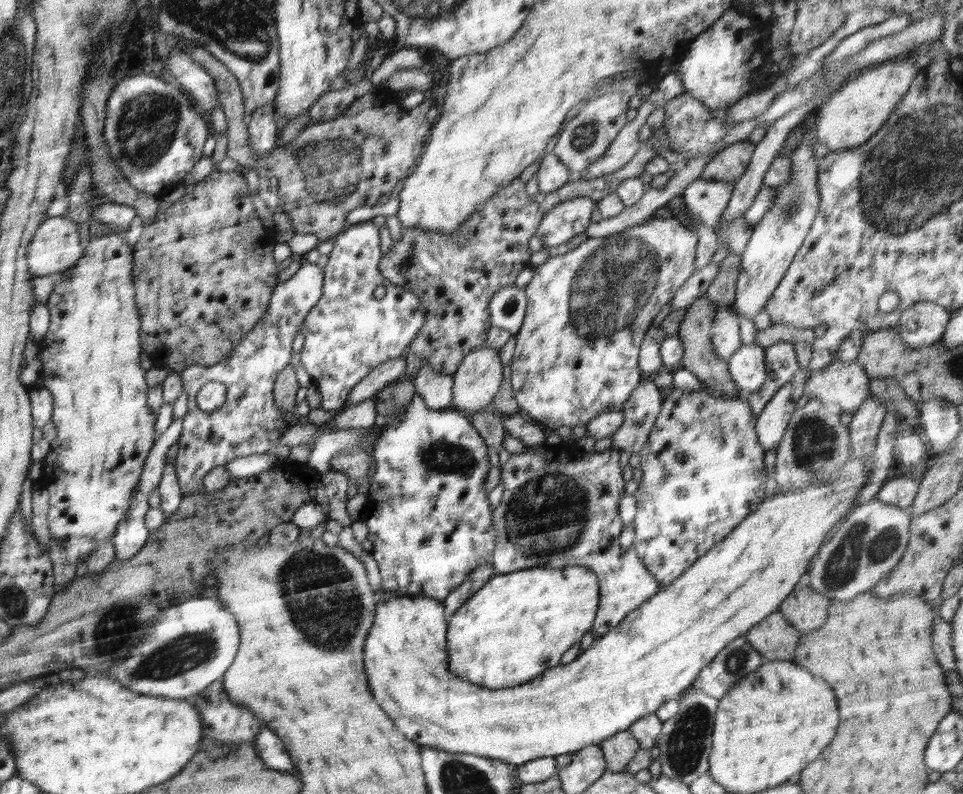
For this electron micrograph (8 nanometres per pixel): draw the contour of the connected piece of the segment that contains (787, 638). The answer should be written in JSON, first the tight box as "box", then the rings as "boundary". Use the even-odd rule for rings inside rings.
{"box":[746,612,800,662],"boundary":[[[780,612],[766,616],[746,634],[746,639],[765,662],[794,659],[794,650],[800,642],[798,631]]]}

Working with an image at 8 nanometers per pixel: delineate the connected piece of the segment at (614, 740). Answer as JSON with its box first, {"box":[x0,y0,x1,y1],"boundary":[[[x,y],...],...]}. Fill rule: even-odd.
{"box":[599,729,641,772],"boundary":[[[629,729],[617,732],[615,736],[605,739],[599,745],[606,760],[606,768],[612,772],[624,771],[636,756],[636,752],[641,749]]]}

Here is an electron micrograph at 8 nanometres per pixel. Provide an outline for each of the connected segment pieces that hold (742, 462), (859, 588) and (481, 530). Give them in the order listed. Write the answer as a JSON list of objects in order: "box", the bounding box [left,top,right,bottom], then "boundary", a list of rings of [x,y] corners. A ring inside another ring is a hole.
[{"box":[632,388,768,586],"boundary":[[[676,388],[665,396],[649,438],[639,452],[639,484],[633,496],[637,513],[633,520],[636,537],[632,548],[660,586],[668,586],[684,574],[692,563],[714,544],[725,540],[765,500],[768,480],[765,451],[758,442],[755,428],[756,416],[745,397],[724,398],[704,391]]]},{"box":[808,499,913,602],"boundary":[[[877,499],[854,508],[854,511],[849,513],[836,535],[817,552],[815,561],[808,571],[809,586],[816,589],[819,594],[826,596],[831,602],[850,601],[856,595],[870,591],[902,558],[909,544],[910,526],[913,517],[909,508],[902,509],[883,504]]]},{"box":[362,395,495,602],"boundary":[[[414,395],[410,404],[405,408],[404,413],[398,415],[391,422],[382,427],[378,427],[377,436],[372,440],[369,447],[374,459],[376,459],[376,472],[371,479],[370,491],[367,493],[367,502],[364,506],[364,516],[362,519],[368,525],[368,540],[372,541],[372,550],[370,551],[382,577],[381,590],[388,591],[389,594],[397,596],[414,596],[416,598],[434,598],[443,602],[446,596],[452,592],[458,585],[464,582],[464,579],[482,563],[490,561],[494,554],[495,531],[492,527],[492,510],[489,508],[487,494],[485,492],[485,481],[487,480],[492,463],[489,462],[488,449],[484,440],[478,434],[478,431],[472,425],[470,419],[462,416],[460,411],[453,410],[451,407],[434,410],[429,409],[423,398]]]}]

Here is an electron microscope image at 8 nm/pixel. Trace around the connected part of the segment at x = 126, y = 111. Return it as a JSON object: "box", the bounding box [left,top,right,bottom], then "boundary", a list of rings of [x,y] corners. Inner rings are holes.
{"box":[103,74,209,198],"boundary":[[[138,74],[138,76],[124,78],[118,86],[114,87],[114,90],[112,89],[106,105],[103,136],[110,158],[118,164],[128,184],[142,192],[161,198],[170,194],[204,156],[202,151],[204,143],[209,138],[209,129],[195,107],[190,106],[182,90],[172,88],[170,84],[166,84],[164,80],[156,76]]]}

